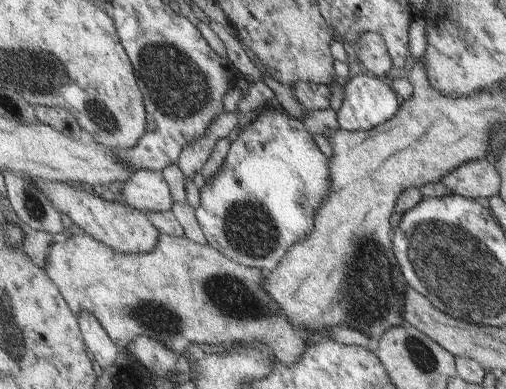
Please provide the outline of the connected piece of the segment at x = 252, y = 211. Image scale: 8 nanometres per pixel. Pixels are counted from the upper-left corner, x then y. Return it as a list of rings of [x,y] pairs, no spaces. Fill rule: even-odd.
[[[267,102],[264,103],[265,109],[259,111],[256,114],[255,120],[251,118],[251,122],[242,128],[242,132],[237,136],[237,138],[235,138],[235,140],[233,140],[233,142],[230,142],[226,157],[222,162],[222,165],[198,190],[199,206],[194,209],[194,215],[196,216],[196,221],[198,222],[199,228],[201,229],[201,232],[203,233],[203,236],[205,237],[205,240],[207,244],[209,244],[209,246],[224,254],[226,257],[229,257],[232,261],[236,261],[236,264],[244,265],[245,267],[249,268],[258,268],[260,270],[267,269],[273,271],[275,269],[275,266],[277,266],[277,264],[284,258],[285,254],[290,250],[290,247],[292,245],[295,245],[296,243],[301,243],[314,230],[314,216],[317,216],[318,207],[324,202],[326,195],[330,192],[330,160],[327,160],[327,158],[325,158],[325,156],[323,156],[323,154],[319,152],[319,148],[317,148],[317,146],[315,146],[315,142],[313,142],[313,135],[305,130],[305,126],[301,123],[299,119],[293,118],[288,115],[280,106],[280,104],[279,107],[268,107],[266,106],[266,103]]]

